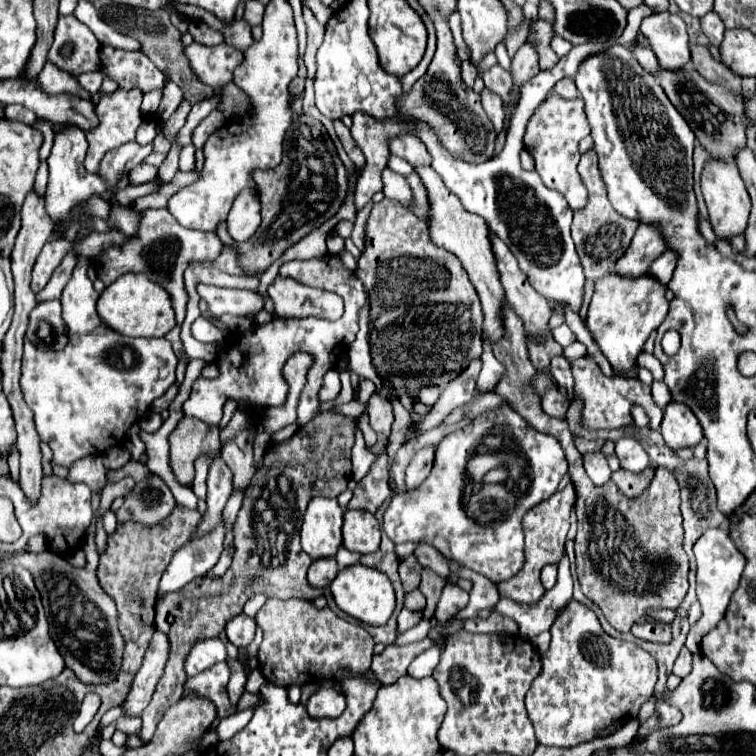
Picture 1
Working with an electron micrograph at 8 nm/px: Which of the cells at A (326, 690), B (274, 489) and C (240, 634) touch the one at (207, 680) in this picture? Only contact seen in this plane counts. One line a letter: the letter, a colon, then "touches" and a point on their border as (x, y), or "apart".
A: apart
B: touches (185, 686)
C: apart

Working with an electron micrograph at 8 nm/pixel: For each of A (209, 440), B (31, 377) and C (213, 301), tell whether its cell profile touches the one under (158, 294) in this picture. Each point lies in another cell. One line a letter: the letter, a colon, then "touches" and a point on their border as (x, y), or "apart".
A: apart
B: touches (115, 330)
C: apart

